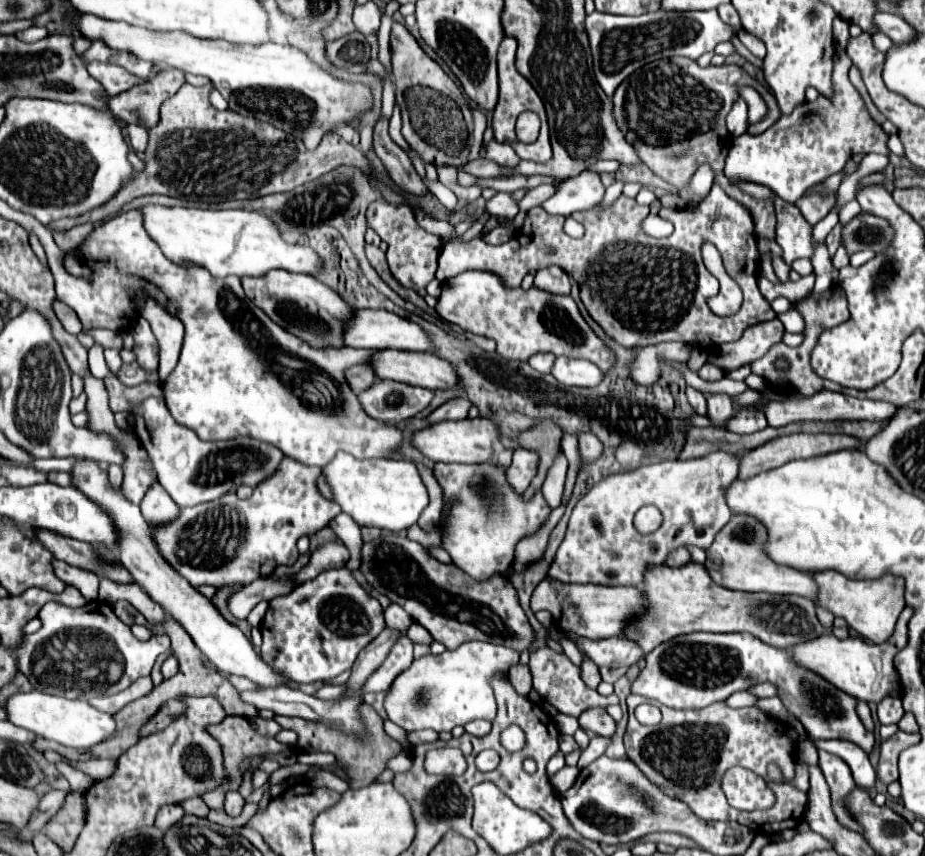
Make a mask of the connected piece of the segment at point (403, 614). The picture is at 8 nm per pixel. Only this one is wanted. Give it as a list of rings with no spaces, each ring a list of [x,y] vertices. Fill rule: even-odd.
[[[391,603],[389,609],[385,611],[385,627],[389,627],[389,629],[393,629],[393,627],[395,629],[399,629],[399,627],[407,629],[411,623],[413,623],[411,615],[403,607],[399,607],[395,603]]]

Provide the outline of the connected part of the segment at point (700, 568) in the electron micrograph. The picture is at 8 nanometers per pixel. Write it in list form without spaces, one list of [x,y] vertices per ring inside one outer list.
[[[689,563],[685,567],[655,567],[645,575],[643,591],[651,603],[655,615],[633,623],[623,635],[645,647],[645,653],[653,651],[665,639],[693,633],[693,631],[713,631],[713,633],[751,633],[757,639],[779,647],[789,649],[797,643],[821,637],[827,629],[817,621],[815,607],[809,599],[795,595],[765,595],[765,593],[741,593],[729,591],[717,585],[707,573],[705,565]]]

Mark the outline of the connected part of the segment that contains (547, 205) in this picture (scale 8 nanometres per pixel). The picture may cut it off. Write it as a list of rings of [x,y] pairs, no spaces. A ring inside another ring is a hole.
[[[583,171],[577,177],[569,179],[569,185],[563,185],[557,189],[557,193],[543,201],[543,209],[551,215],[571,215],[573,211],[587,211],[595,207],[605,193],[605,187],[601,183],[599,173],[595,171]]]

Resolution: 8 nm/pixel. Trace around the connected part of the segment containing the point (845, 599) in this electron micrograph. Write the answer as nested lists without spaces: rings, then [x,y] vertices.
[[[823,571],[821,575],[813,575],[819,585],[819,603],[829,609],[833,615],[843,617],[849,627],[853,627],[861,637],[873,643],[885,643],[893,631],[899,613],[905,607],[901,587],[893,587],[893,579],[875,579],[875,581],[861,581],[849,579],[837,571]]]

